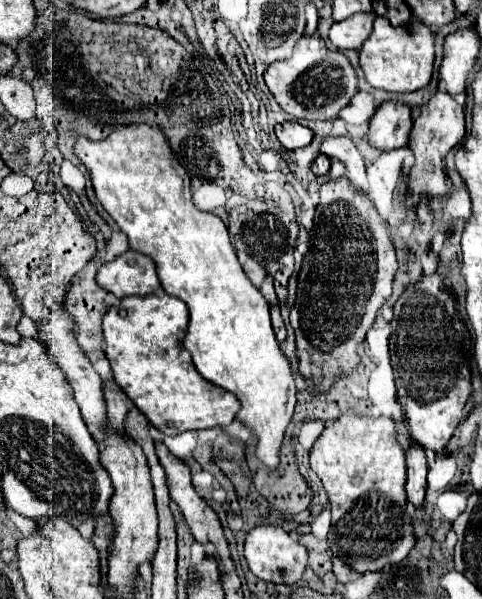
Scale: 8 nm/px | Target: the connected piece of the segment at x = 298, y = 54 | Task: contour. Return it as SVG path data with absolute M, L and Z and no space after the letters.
M318 34L302 36L288 60L278 60L268 66L264 80L282 110L296 120L336 118L358 90L358 76L350 60L340 50L330 50Z

